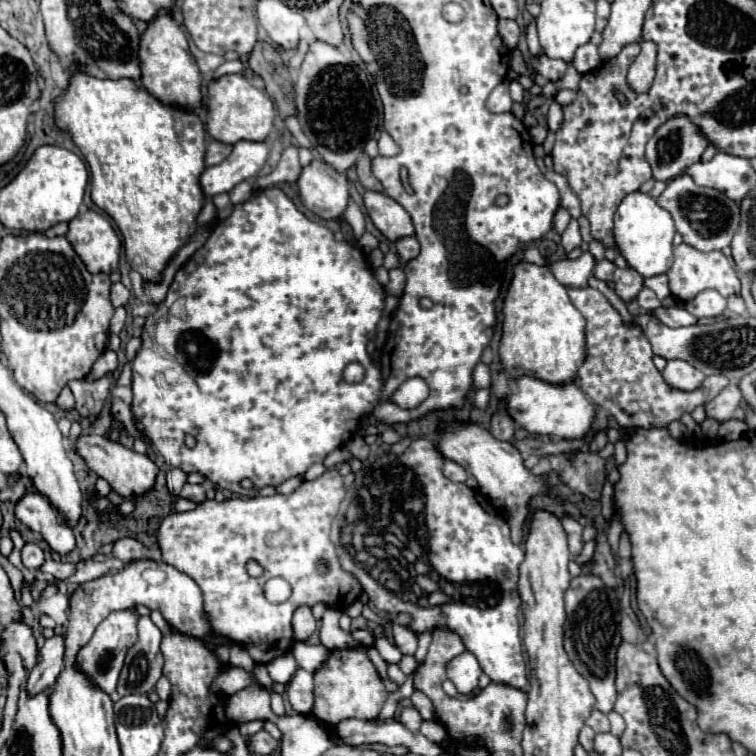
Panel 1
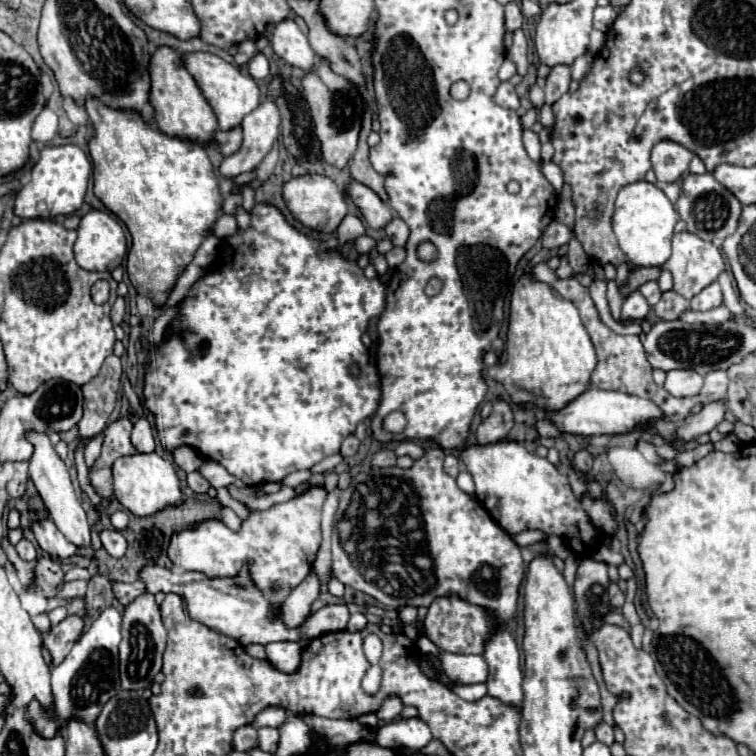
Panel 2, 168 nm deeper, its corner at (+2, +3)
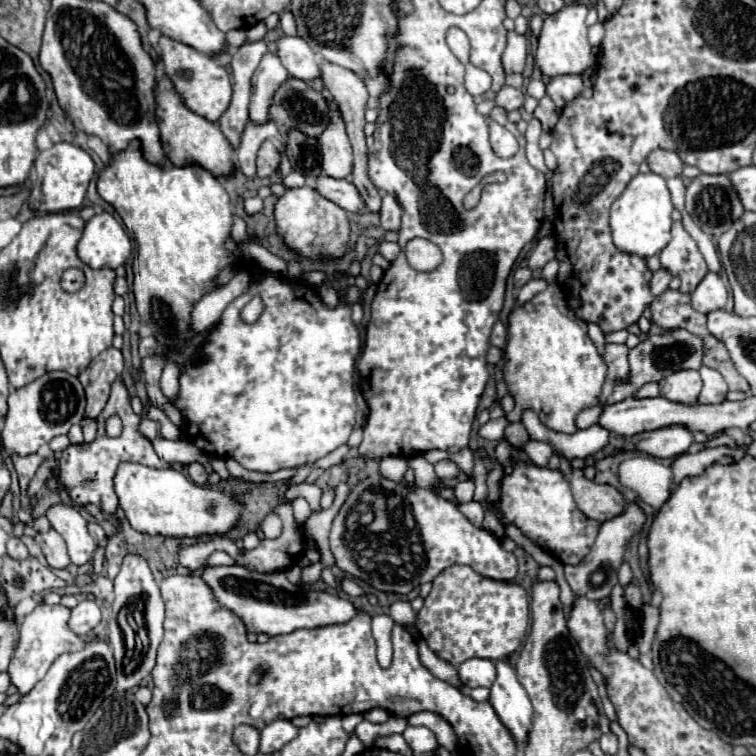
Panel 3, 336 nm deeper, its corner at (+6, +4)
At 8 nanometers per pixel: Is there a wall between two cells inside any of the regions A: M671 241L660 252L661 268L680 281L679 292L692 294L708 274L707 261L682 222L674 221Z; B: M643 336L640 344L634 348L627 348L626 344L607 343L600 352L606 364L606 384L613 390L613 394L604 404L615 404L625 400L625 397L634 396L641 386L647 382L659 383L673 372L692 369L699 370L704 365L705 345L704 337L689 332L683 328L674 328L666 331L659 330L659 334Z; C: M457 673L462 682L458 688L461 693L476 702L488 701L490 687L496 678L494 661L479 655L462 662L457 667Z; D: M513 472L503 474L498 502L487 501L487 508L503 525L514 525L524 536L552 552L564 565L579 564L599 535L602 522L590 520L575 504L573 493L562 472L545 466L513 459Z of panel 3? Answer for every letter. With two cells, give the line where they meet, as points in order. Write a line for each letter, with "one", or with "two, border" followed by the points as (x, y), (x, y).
A: one
B: two, border (629, 349), (627, 352), (628, 380), (626, 382), (615, 382), (610, 386)
C: two, border (462, 685), (471, 687), (485, 686), (489, 688)
D: one

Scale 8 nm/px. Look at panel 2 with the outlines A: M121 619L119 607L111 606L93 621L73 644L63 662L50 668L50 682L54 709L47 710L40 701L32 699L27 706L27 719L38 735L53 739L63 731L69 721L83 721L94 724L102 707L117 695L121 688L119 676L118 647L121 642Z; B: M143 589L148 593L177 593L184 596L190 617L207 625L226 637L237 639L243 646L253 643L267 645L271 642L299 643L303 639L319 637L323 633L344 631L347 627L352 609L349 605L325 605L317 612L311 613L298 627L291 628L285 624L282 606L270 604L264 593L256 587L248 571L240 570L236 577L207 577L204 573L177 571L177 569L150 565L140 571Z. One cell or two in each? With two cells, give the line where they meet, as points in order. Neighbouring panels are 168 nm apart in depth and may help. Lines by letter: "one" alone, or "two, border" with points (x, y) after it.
A: one
B: one

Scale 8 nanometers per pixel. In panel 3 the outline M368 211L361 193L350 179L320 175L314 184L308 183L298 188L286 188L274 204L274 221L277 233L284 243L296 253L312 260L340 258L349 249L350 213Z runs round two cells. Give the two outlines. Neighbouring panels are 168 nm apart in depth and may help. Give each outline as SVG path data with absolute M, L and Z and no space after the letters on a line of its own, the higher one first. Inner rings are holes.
M320 175L316 177L313 186L327 200L332 200L349 214L368 211L367 205L361 198L361 193L349 178L337 179Z
M311 183L298 188L286 188L274 204L274 221L284 243L296 253L314 261L325 257L340 258L350 247L347 238L352 222L348 211L327 200Z

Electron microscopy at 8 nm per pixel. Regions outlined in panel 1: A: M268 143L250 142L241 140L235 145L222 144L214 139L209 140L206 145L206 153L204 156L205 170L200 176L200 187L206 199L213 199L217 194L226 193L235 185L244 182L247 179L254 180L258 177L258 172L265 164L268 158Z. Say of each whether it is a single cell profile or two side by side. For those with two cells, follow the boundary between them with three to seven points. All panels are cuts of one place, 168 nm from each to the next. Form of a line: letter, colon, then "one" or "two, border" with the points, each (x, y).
A: two, border (232, 145), (228, 156), (220, 162), (206, 167)

